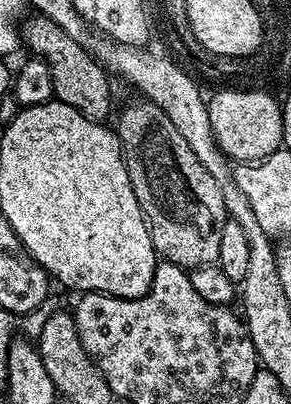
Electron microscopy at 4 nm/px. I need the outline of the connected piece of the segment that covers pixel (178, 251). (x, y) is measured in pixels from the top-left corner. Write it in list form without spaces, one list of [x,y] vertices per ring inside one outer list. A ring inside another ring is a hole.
[[[138,99],[120,114],[117,135],[119,145],[123,148],[123,161],[129,170],[133,194],[137,194],[137,202],[147,220],[147,229],[155,247],[155,255],[160,261],[176,264],[184,270],[218,264],[221,254],[221,230],[229,218],[225,198],[221,194],[221,184],[216,182],[213,174],[209,174],[209,170],[205,170],[197,154],[189,150],[189,142],[181,138],[177,126],[169,122],[167,115],[151,100]]]

